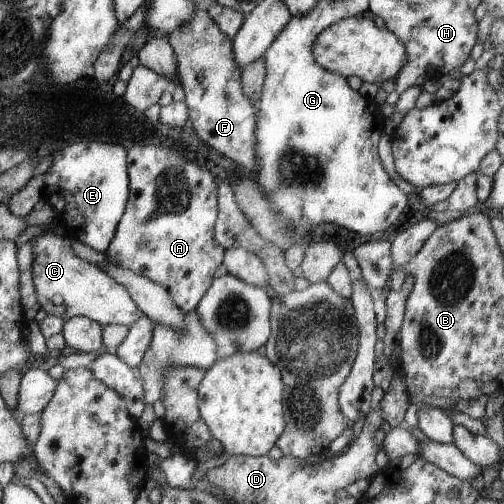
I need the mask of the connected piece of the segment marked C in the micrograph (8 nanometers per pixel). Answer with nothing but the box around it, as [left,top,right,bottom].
[31,230,144,326]

